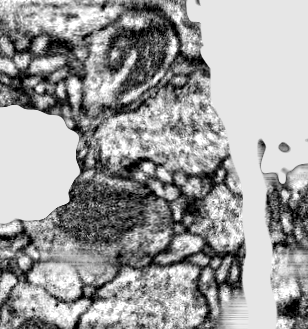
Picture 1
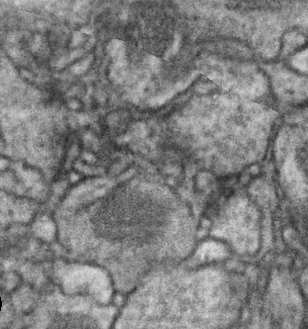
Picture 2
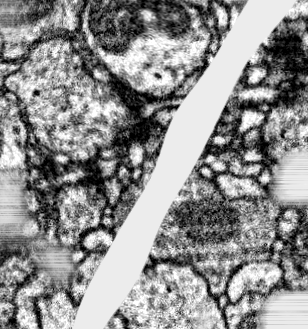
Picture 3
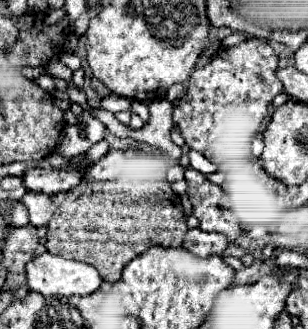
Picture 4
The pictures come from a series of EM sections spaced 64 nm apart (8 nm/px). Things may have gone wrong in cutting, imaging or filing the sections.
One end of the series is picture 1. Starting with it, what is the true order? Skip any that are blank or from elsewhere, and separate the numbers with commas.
1, 2, 3, 4

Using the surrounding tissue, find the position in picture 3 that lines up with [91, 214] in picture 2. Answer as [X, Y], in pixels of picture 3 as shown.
[245, 215]

